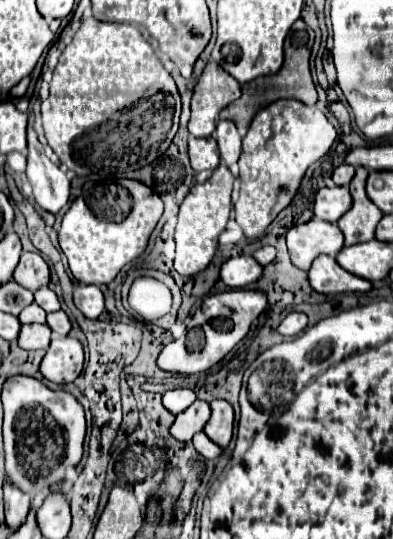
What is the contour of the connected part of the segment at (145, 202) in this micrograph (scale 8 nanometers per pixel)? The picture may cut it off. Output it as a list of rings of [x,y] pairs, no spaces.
[[[99,180],[99,182],[85,182],[81,196],[77,196],[63,216],[61,228],[59,228],[59,246],[63,254],[69,260],[69,268],[73,276],[83,284],[109,284],[119,270],[129,264],[131,260],[139,258],[145,248],[147,240],[157,226],[159,218],[163,214],[163,202],[157,192],[153,192],[149,186],[145,186],[139,180]]]

